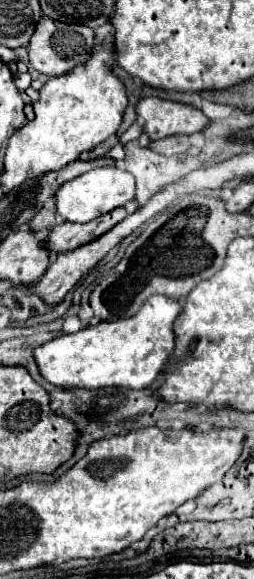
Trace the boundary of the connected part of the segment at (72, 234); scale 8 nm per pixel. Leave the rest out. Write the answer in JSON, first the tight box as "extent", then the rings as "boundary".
{"extent":[43,208,119,256],"boundary":[[[119,208],[105,216],[91,220],[87,224],[73,224],[73,222],[59,224],[49,230],[47,238],[43,240],[43,248],[55,256],[59,252],[69,252],[73,248],[79,248],[85,242],[93,242],[97,236],[103,236],[117,222],[119,222]]]}

